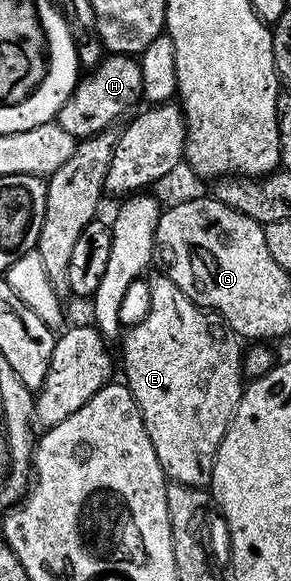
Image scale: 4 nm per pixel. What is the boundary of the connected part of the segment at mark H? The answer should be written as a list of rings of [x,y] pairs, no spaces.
[[[106,55],[78,79],[67,102],[63,102],[63,106],[58,110],[55,123],[77,142],[86,140],[89,136],[106,131],[112,125],[109,123],[119,119],[124,112],[132,113],[138,107],[136,104],[142,103],[142,90],[143,70],[137,56]]]

